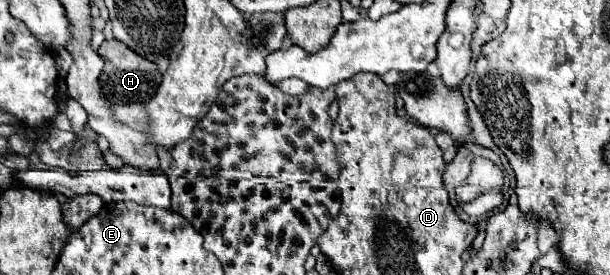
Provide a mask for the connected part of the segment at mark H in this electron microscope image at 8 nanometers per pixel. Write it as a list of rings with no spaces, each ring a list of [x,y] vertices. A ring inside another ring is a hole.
[[[105,40],[99,48],[99,56],[105,62],[103,72],[99,76],[99,86],[111,104],[145,104],[155,94],[161,82],[161,72],[157,70],[157,64],[135,54],[119,40]]]

